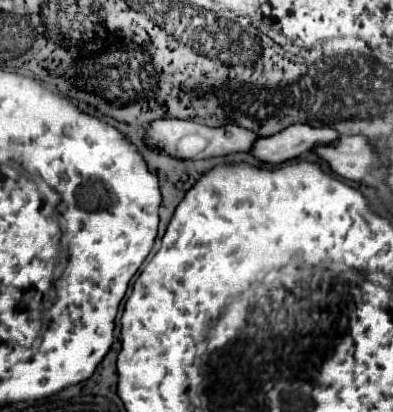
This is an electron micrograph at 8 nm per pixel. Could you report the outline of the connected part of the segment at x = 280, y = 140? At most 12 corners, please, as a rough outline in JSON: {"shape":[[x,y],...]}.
{"shape":[[291,124],[259,138],[251,154],[281,164],[333,144],[329,126]]}

